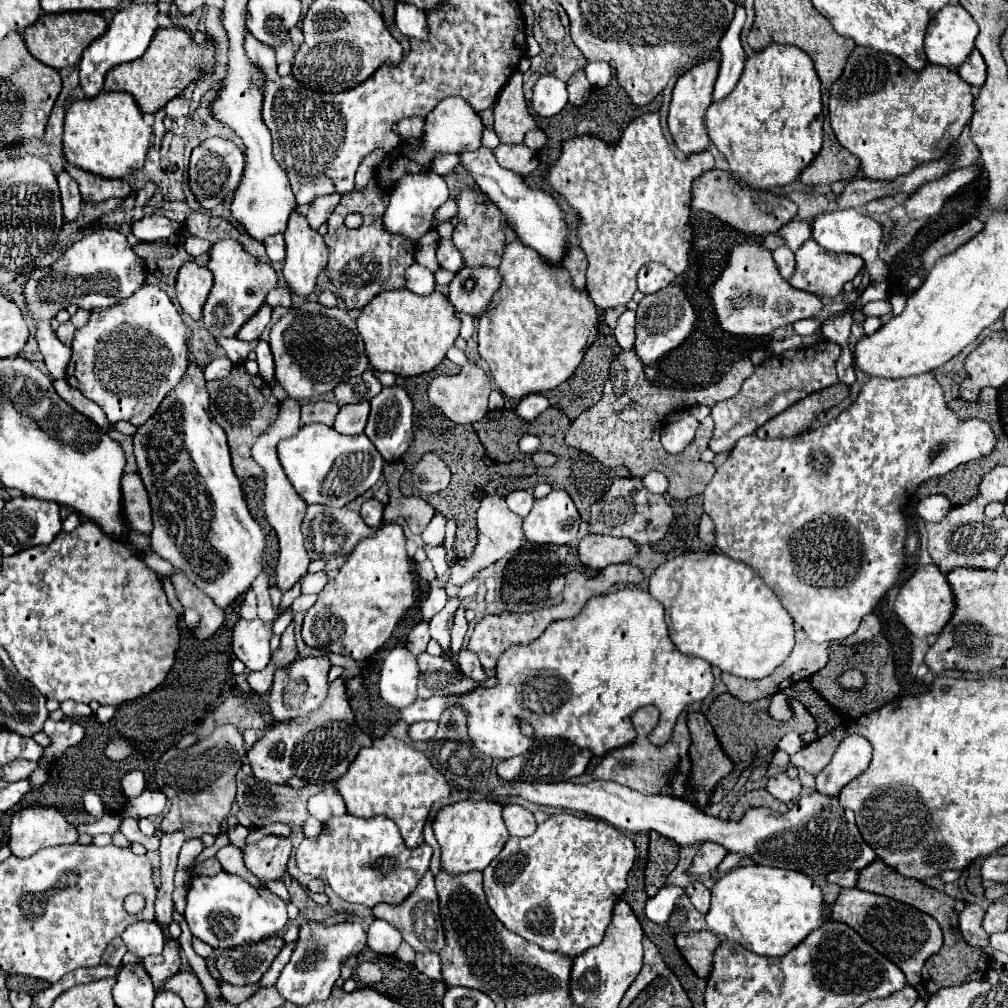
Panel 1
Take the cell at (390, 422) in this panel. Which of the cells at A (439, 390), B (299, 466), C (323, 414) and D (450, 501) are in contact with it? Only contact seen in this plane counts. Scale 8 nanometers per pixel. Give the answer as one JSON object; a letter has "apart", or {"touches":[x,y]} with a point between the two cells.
{"A":"apart","B":{"touches":[375,447]},"C":"apart","D":{"touches":[412,416]}}

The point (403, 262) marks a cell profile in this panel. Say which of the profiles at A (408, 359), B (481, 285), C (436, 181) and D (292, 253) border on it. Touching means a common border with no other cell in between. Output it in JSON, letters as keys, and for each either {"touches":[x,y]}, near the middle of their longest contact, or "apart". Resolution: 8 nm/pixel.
{"A":{"touches":[379,293]},"B":"apart","C":{"touches":[387,228]},"D":{"touches":[328,252]}}

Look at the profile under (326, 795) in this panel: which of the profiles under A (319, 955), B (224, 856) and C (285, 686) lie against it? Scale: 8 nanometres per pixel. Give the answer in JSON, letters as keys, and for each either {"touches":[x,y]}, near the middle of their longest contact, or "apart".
{"A":"apart","B":"apart","C":"apart"}

